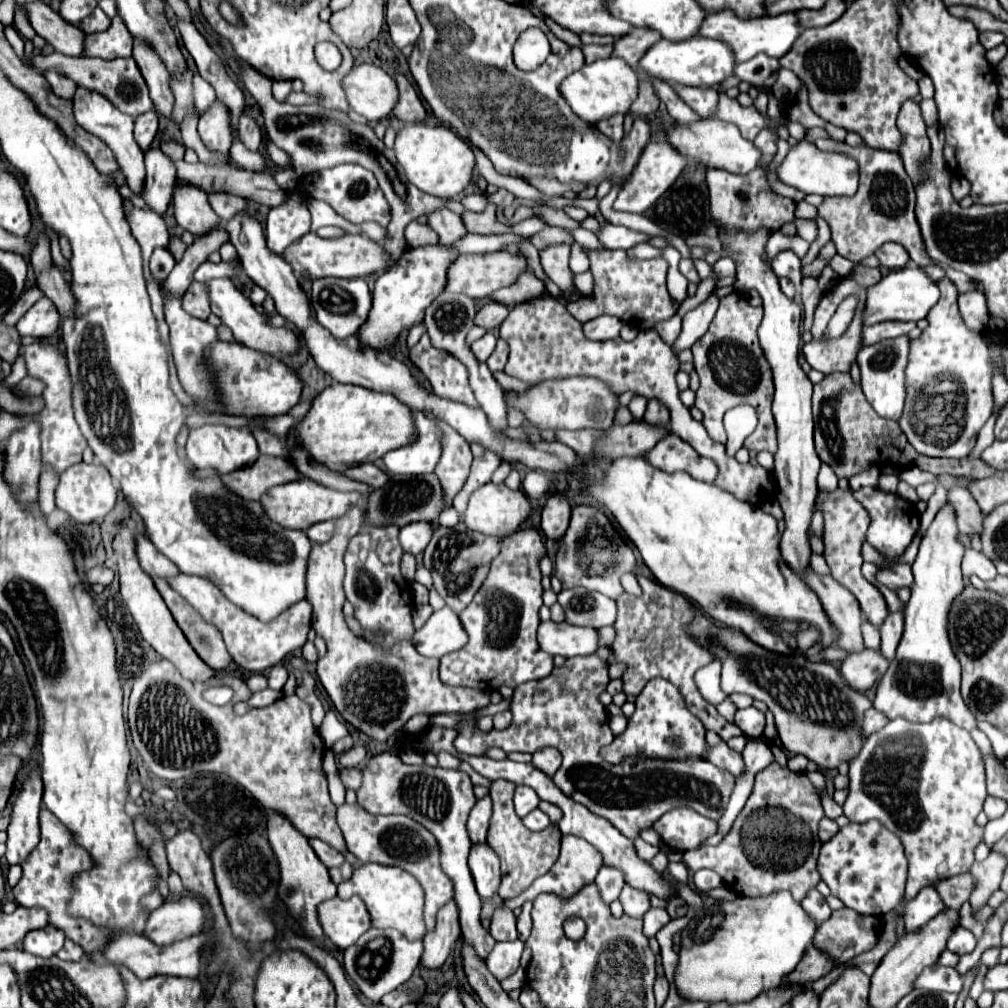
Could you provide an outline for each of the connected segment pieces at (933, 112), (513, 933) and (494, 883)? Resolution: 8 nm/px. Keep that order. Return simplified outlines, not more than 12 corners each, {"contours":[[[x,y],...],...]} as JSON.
{"contours":[[[921,100],[925,126],[937,124],[937,108],[933,100]],[[501,906],[489,928],[497,942],[517,940],[515,916]],[[471,846],[469,868],[479,896],[491,898],[501,884],[499,858]]]}

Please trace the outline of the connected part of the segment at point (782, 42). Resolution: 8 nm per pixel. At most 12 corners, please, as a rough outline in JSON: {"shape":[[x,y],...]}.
{"shape":[[795,12],[705,18],[699,34],[727,42],[735,60],[785,56],[803,28]]}

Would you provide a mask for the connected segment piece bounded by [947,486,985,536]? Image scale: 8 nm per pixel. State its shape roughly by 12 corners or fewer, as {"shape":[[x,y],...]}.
{"shape":[[955,486],[947,502],[963,534],[979,532],[983,512],[967,488]]}

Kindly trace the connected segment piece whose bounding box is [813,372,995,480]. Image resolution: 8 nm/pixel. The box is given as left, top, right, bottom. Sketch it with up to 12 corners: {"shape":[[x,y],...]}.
{"shape":[[849,374],[813,386],[815,450],[837,478],[873,466],[987,478],[979,458],[915,454]]}

